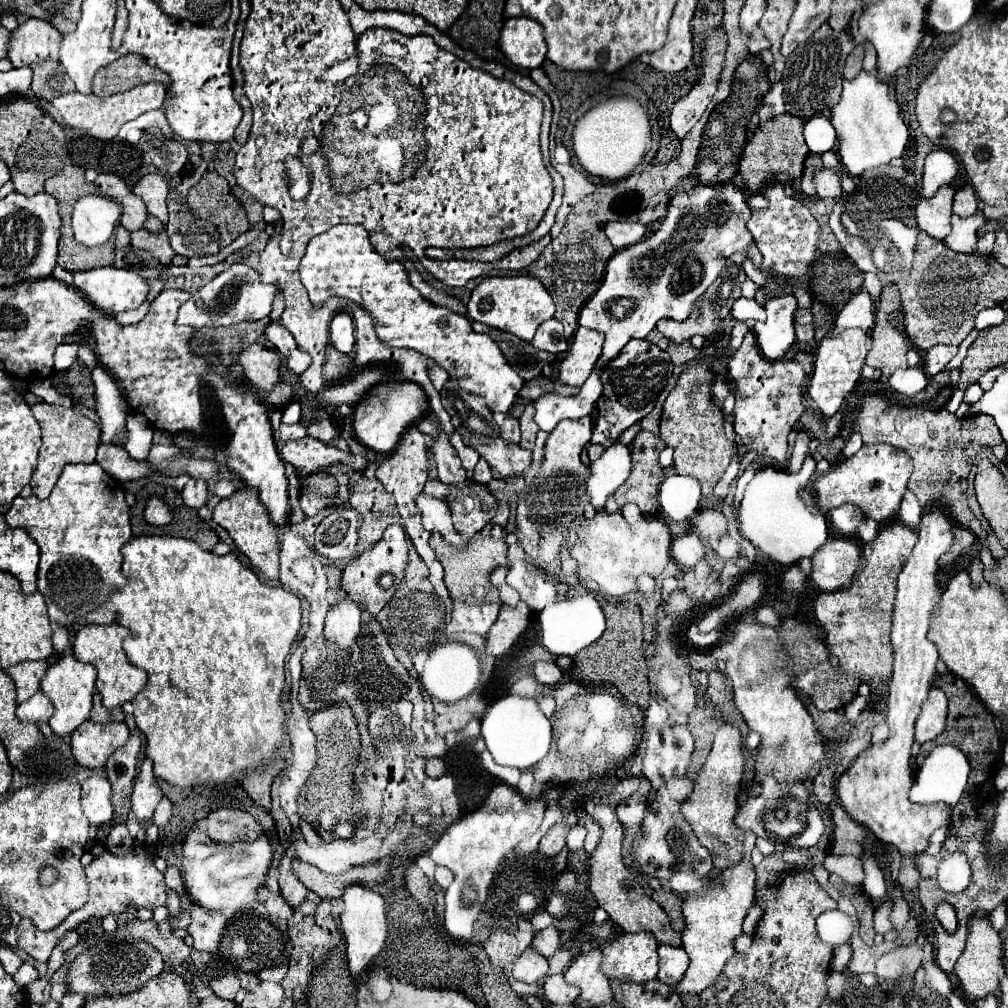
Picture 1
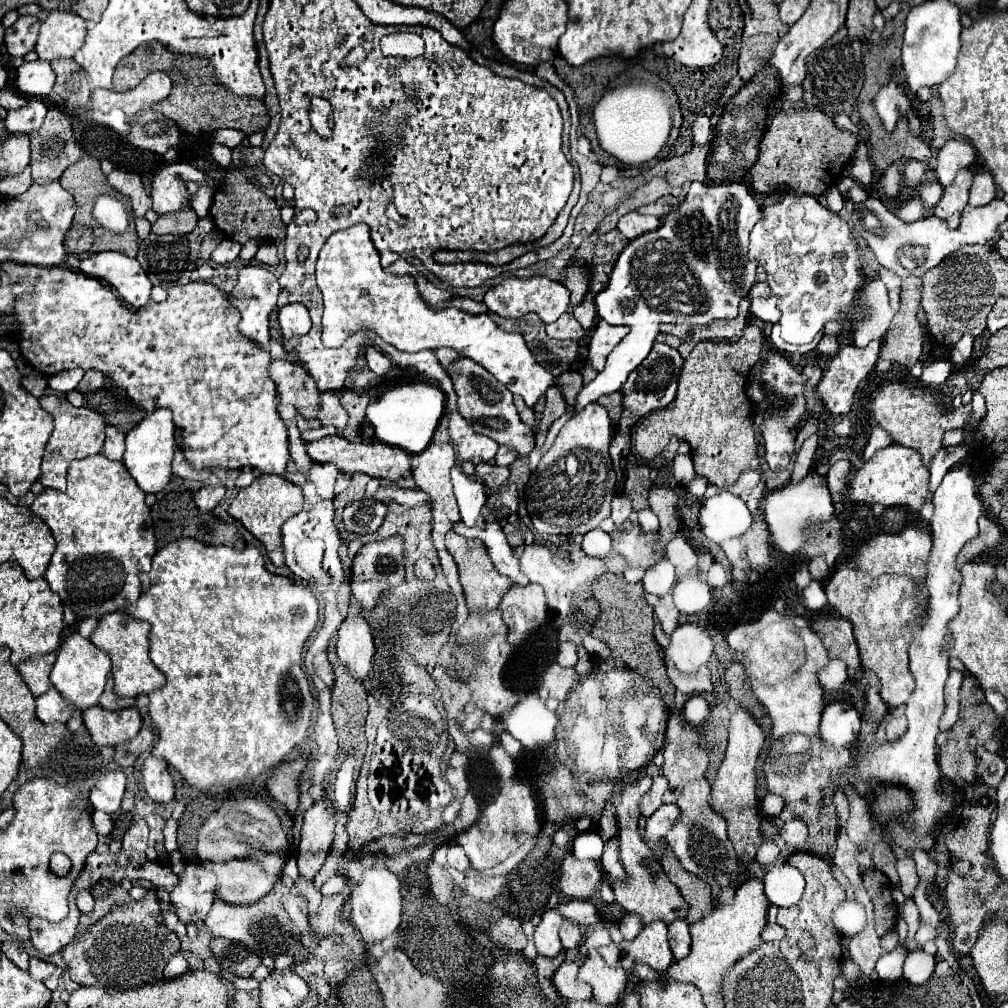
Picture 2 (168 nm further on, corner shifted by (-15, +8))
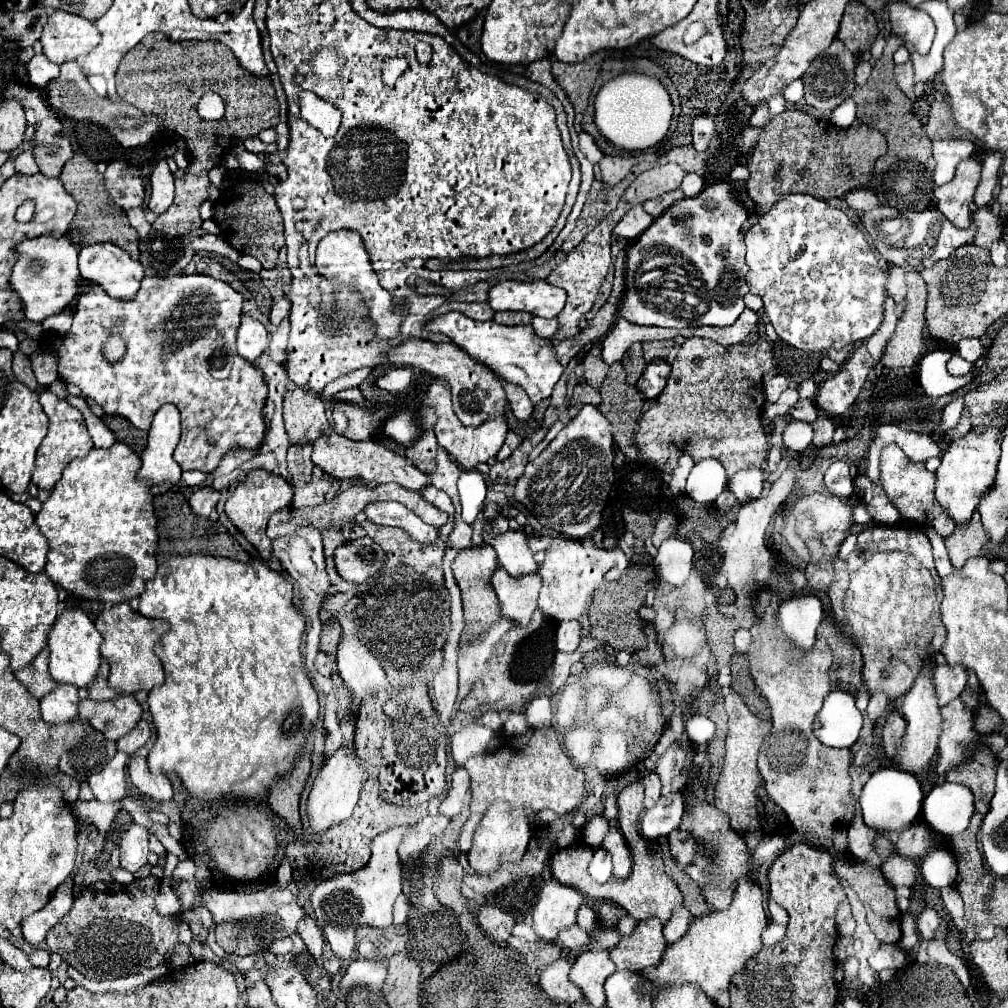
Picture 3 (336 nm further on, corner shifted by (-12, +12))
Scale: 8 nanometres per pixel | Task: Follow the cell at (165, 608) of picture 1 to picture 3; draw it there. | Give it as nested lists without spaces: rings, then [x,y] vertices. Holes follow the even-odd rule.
[[[205,554],[171,556],[167,562],[159,564],[155,578],[147,580],[145,592],[139,596],[139,612],[147,618],[161,618],[171,624],[169,630],[155,644],[155,654],[165,668],[165,684],[159,688],[153,688],[149,692],[149,700],[147,700],[151,716],[153,716],[153,724],[157,730],[157,740],[147,756],[149,770],[179,774],[187,792],[193,798],[213,798],[213,796],[225,796],[225,794],[253,798],[261,790],[269,788],[279,772],[289,772],[295,762],[295,756],[301,748],[301,742],[305,738],[305,728],[311,726],[319,716],[317,692],[311,686],[311,680],[307,678],[307,674],[303,670],[303,660],[301,660],[301,652],[299,652],[301,634],[305,630],[305,618],[293,606],[293,584],[259,560],[251,560],[251,562],[243,564],[233,558],[217,558],[217,556],[205,556]]]

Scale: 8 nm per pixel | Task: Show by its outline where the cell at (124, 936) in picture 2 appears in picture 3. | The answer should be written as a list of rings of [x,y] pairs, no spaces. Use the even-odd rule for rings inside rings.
[[[155,876],[133,880],[127,886],[95,882],[75,898],[69,916],[49,932],[45,942],[51,952],[59,954],[69,966],[93,980],[125,978],[145,968],[155,968],[167,960],[167,954],[179,942],[173,920],[155,912],[153,898],[157,892],[159,880]]]

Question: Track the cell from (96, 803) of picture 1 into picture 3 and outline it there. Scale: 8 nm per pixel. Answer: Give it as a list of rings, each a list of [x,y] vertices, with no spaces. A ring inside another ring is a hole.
[[[117,752],[111,762],[99,772],[89,778],[91,792],[95,794],[95,800],[99,802],[117,802],[125,798],[127,794],[127,782],[125,782],[125,766],[129,756],[123,752]]]

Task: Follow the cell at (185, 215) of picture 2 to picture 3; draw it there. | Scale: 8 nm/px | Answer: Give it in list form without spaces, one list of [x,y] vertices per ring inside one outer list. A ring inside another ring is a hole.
[[[161,34],[145,36],[133,52],[125,54],[115,76],[119,96],[143,112],[161,116],[171,132],[185,138],[191,152],[187,174],[175,180],[175,200],[165,214],[157,216],[153,230],[181,236],[199,228],[203,222],[199,216],[199,204],[207,198],[205,190],[209,186],[207,172],[223,160],[237,140],[257,136],[261,130],[273,128],[279,120],[279,104],[271,80],[257,78],[243,70],[233,52],[221,42],[173,42]],[[209,90],[225,100],[225,118],[221,120],[203,120],[197,114],[197,102]]]

